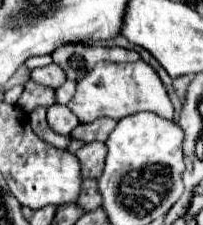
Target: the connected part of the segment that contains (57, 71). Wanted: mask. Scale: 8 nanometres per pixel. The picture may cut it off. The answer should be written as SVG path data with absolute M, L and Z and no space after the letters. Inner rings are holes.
M49 64L43 68L35 68L31 72L31 80L35 80L37 84L43 84L43 86L59 88L67 80L67 76L65 76L65 72L61 72L61 68L57 68L57 64Z

